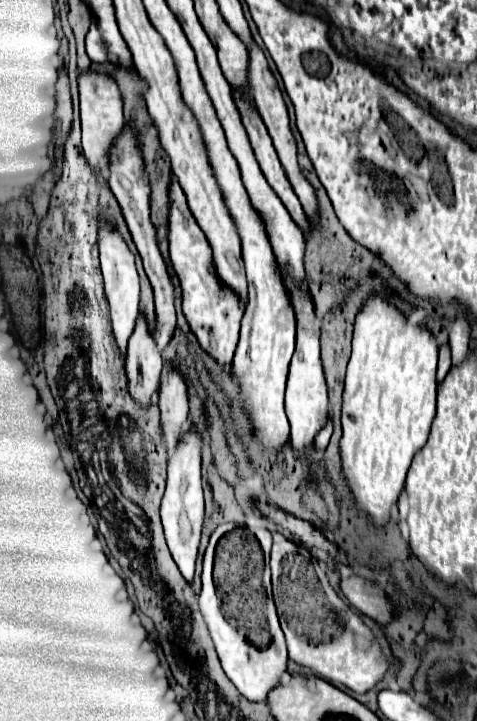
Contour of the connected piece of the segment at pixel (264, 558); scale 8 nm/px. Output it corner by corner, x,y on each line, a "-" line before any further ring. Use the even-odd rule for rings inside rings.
246,523
224,525
212,533
204,553
200,609
228,679
246,699
266,701
268,693
280,685
282,675
288,671
288,651
272,599
270,573
266,577
272,533
-
264,635
266,641
260,641
264,649
258,649
252,639

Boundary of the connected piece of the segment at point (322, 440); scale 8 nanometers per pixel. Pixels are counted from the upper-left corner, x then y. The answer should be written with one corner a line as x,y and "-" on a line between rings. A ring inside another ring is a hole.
328,417
328,425
324,425
324,429
320,429
320,433
316,435
316,441
314,441
314,445
318,447
318,449
326,449
328,447
328,441
330,441
330,435
332,435
332,419

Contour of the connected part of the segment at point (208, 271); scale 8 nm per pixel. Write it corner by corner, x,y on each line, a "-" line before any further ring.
174,179
170,183
170,259
174,265
174,271
182,285
182,309
184,315
198,337
198,343
204,351
208,351
214,359
218,359
224,365
232,363
234,349
238,343
238,331
240,331
240,319
244,313
244,305
240,305
240,297
228,289
220,277
216,277
216,269
212,269
212,249
208,249
208,241
204,241
204,233
200,233
200,227
196,225
188,205
184,191
180,189
178,181

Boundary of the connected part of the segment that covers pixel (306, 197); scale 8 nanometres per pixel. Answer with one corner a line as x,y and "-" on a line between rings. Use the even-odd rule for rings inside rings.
252,43
252,47
248,49
248,55
250,55
250,61
248,61
248,83
250,83
250,93
252,93
252,99
254,99
254,105
274,141
274,147
276,147
276,153
280,157
280,163
288,175
288,181
292,183
292,189
296,191
304,211
312,217
316,213
316,193
312,189
312,185
306,181
306,177
300,173
300,167
298,167
298,161
296,161
296,141
292,137
292,131
290,131
290,121
288,121
288,111
286,111
286,105
284,105
284,99
282,99
282,93
278,89
278,83
274,79
274,75
270,73
268,69
268,61
262,53
262,49

